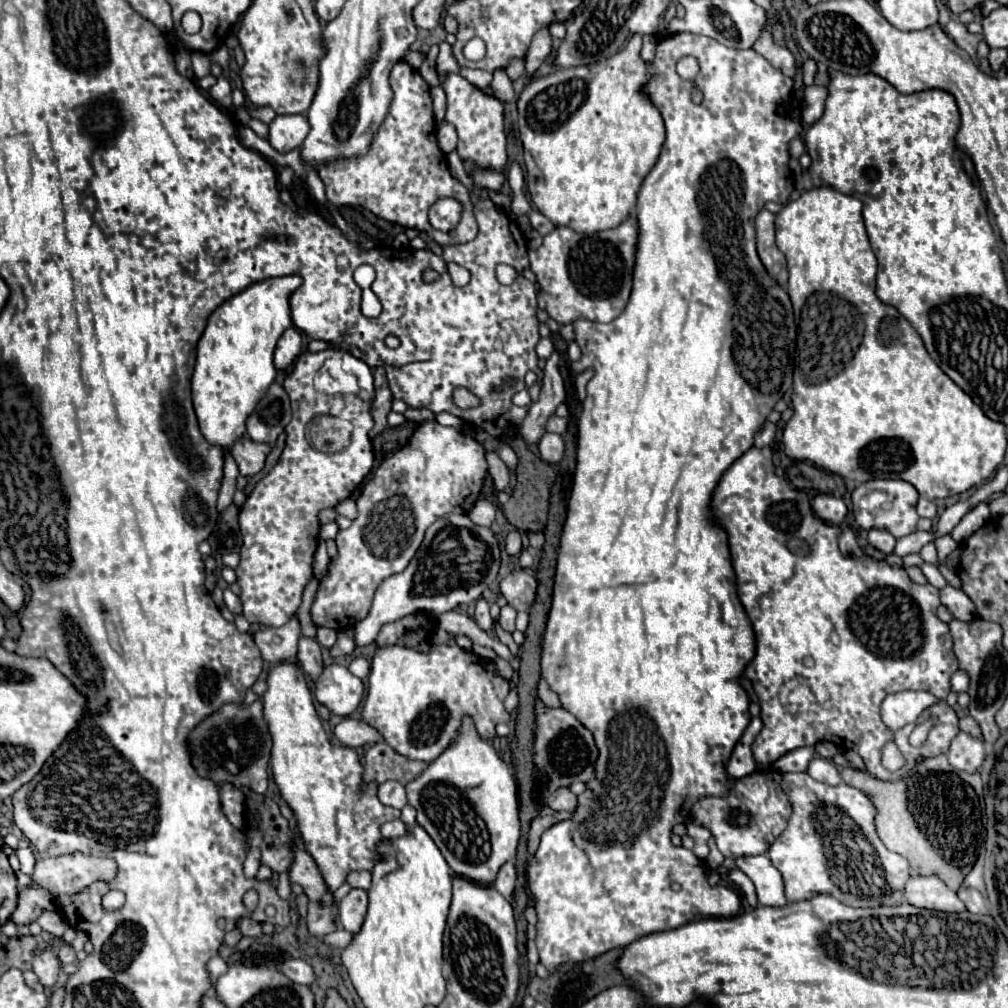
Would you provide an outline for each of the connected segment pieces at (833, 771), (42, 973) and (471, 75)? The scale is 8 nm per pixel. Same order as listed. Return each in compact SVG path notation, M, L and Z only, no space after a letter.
M814 757L808 765L808 775L814 777L816 781L822 781L826 785L842 785L842 775L838 771L838 767L824 757Z
M46 941L46 943L48 943L48 945L40 951L40 955L34 957L34 967L32 967L32 969L34 969L34 973L38 975L40 983L48 989L48 987L52 987L52 985L56 983L62 965L60 965L54 949L50 949L50 947L52 947L52 941Z
M460 69L460 75L466 77L478 89L484 89L492 83L492 73L482 71L482 69Z

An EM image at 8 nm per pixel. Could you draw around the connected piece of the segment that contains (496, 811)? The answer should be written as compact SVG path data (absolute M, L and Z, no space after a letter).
M464 719L460 737L438 757L434 759L418 779L406 785L408 803L418 811L416 821L428 831L450 869L464 879L470 879L478 885L490 885L498 875L498 869L516 857L516 847L520 839L520 819L518 819L518 797L516 781L508 765L498 757L494 747L478 737L470 719Z

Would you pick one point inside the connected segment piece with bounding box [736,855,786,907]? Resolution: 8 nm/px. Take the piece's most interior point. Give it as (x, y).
(766, 878)

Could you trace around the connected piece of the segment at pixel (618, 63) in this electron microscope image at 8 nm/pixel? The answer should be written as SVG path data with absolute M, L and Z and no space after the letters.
M634 34L622 51L604 61L560 69L546 77L532 79L518 99L520 139L524 151L532 155L544 177L544 183L530 183L530 177L526 177L526 185L538 211L556 227L566 225L578 233L598 233L618 227L634 209L638 189L660 155L664 121L652 101L640 93L642 85L650 79L646 63L640 57L640 47L642 37Z

